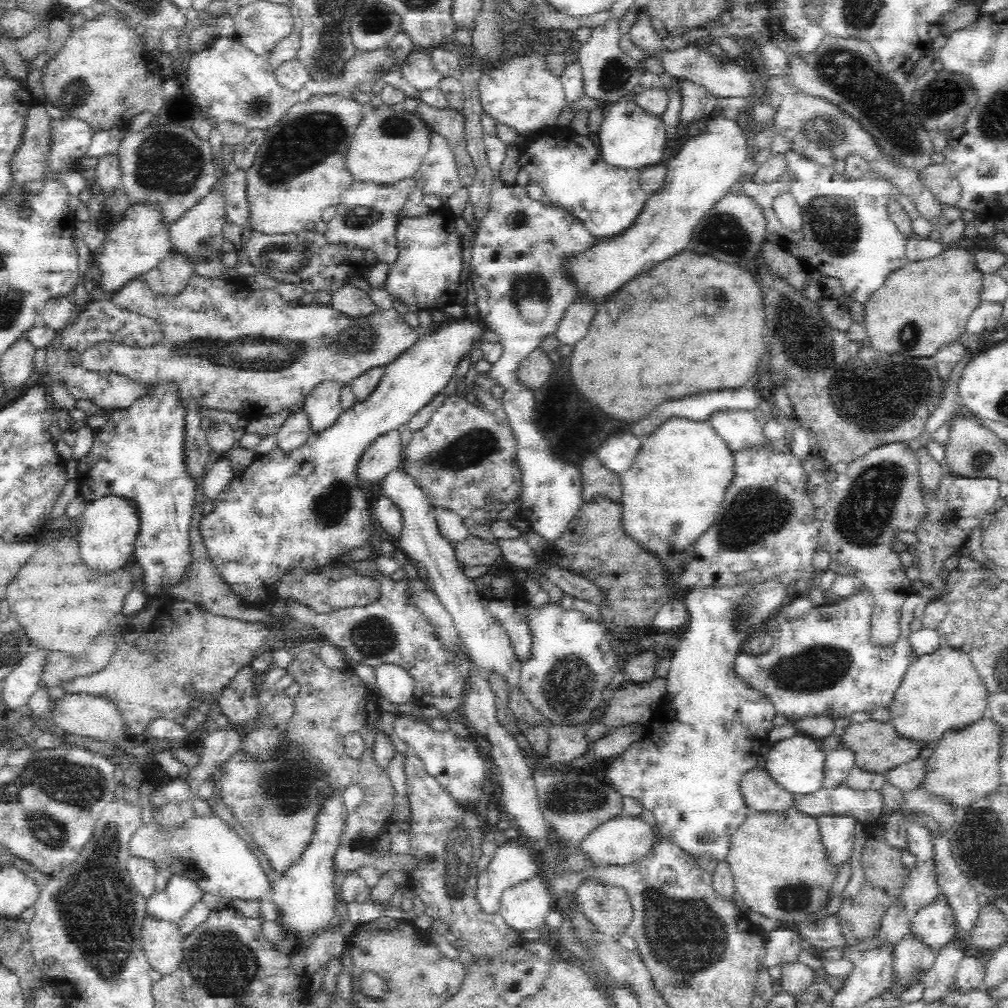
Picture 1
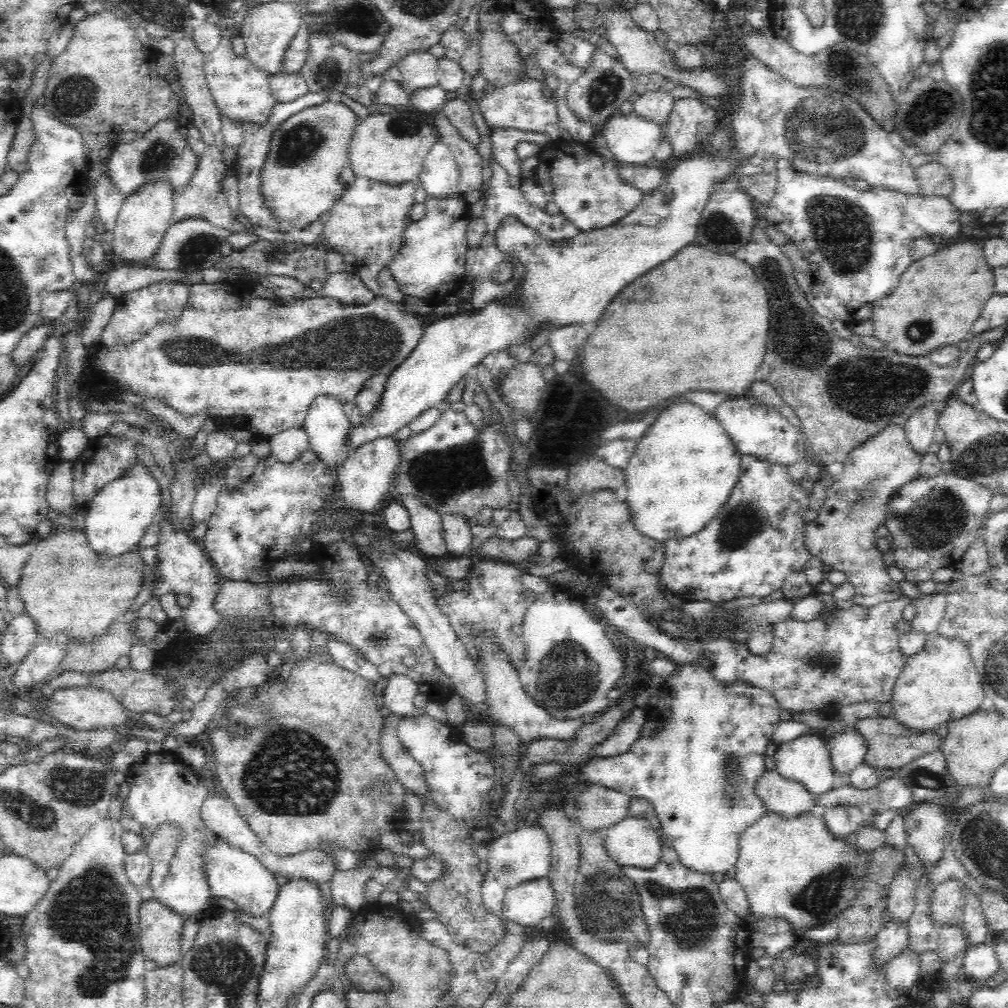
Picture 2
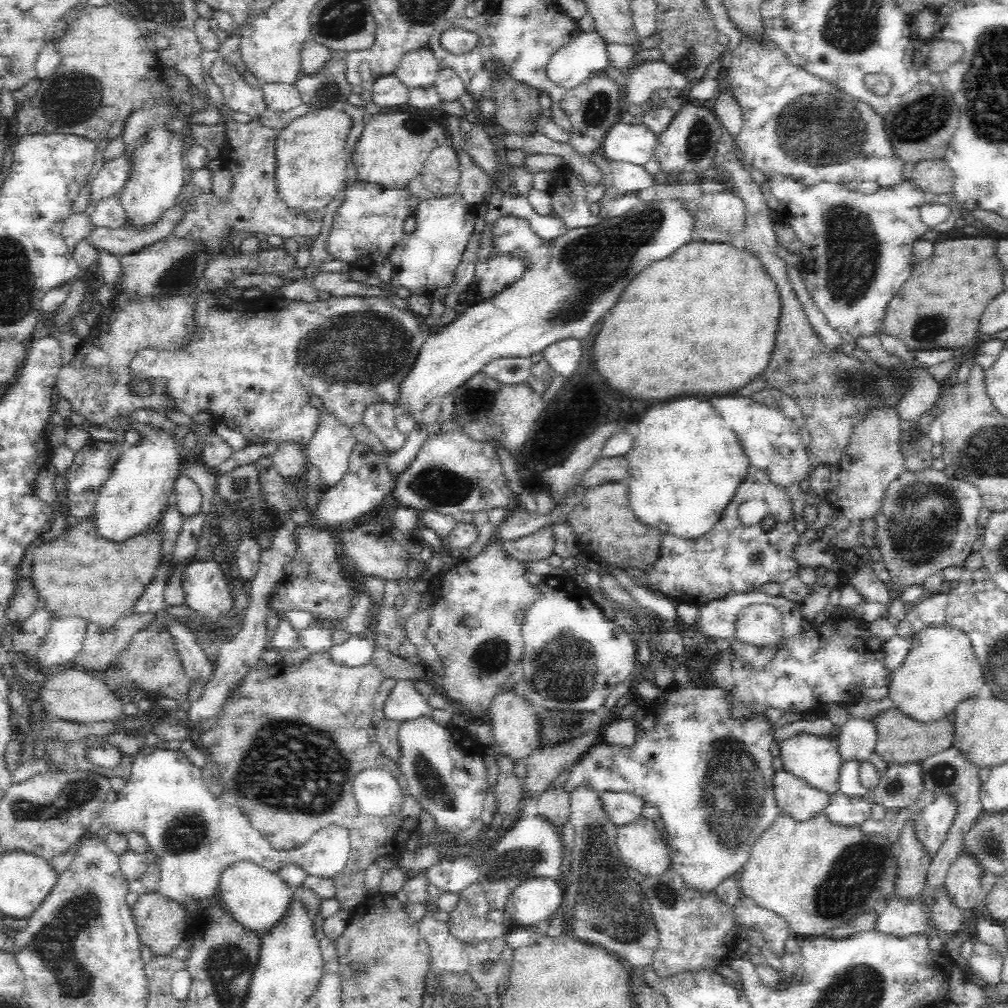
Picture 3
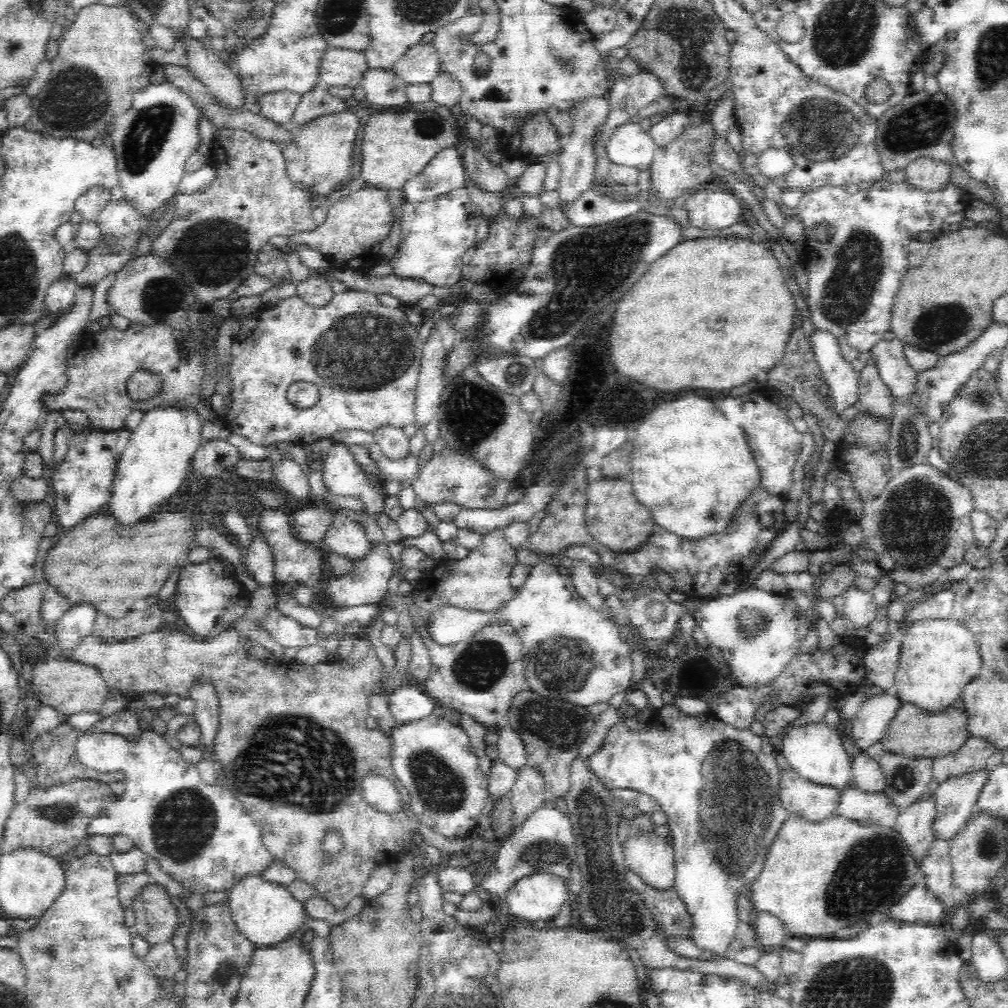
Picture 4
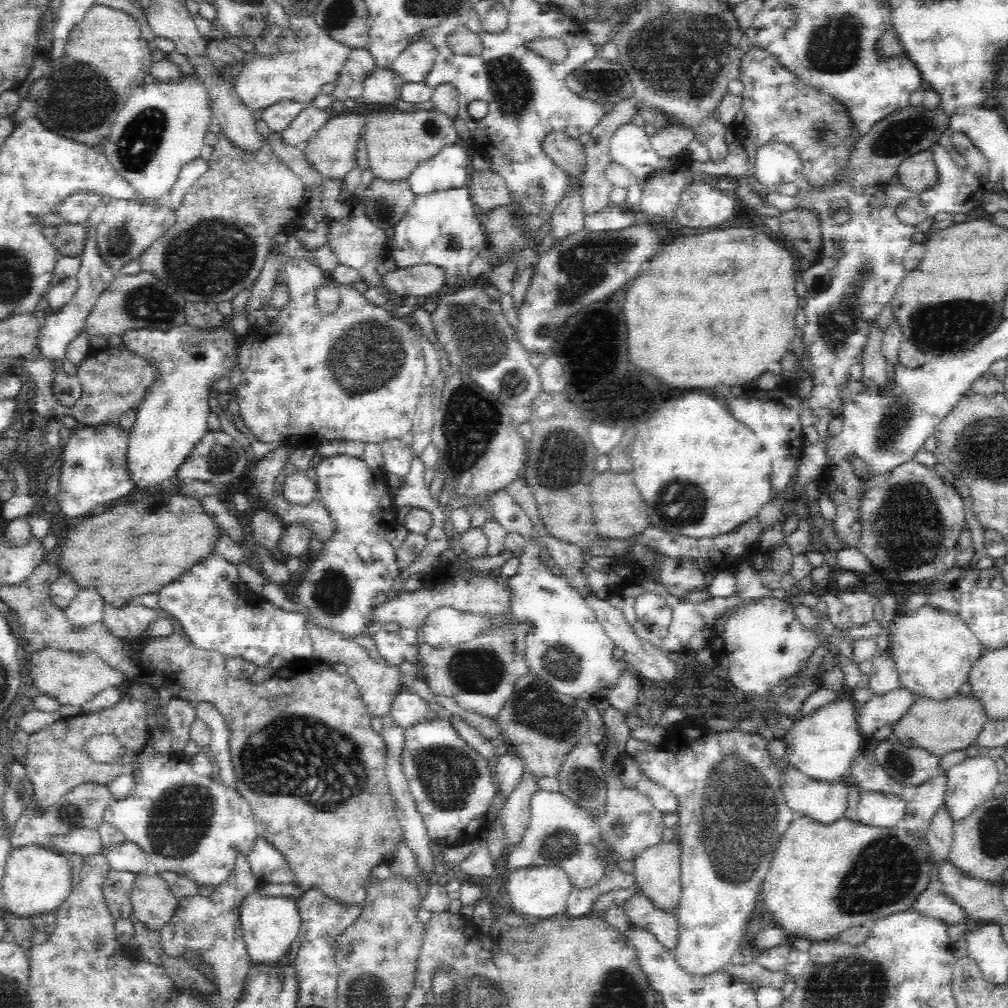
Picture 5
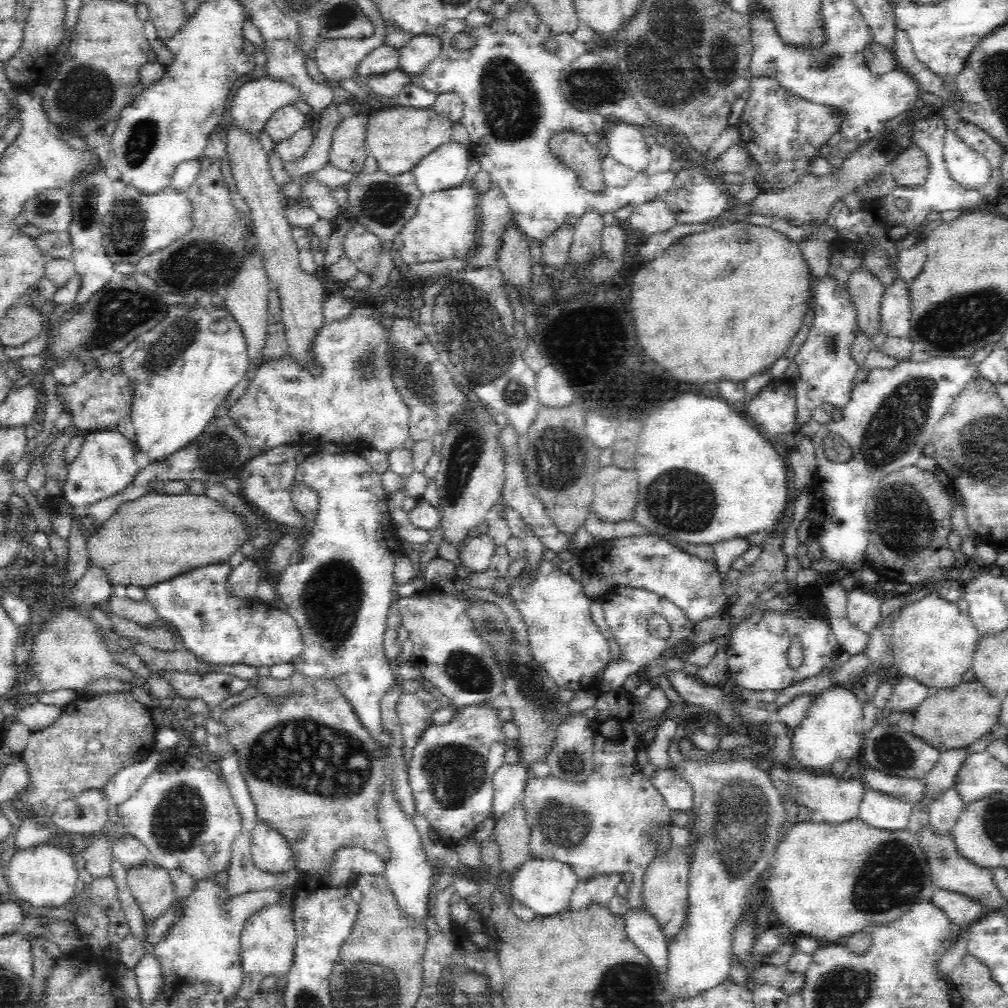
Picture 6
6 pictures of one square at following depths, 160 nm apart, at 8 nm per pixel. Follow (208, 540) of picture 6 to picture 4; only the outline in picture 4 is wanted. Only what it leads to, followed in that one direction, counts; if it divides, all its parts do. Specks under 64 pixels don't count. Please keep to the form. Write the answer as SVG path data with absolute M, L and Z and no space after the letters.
M175 506L174 511L156 512L133 527L120 527L106 515L90 517L65 531L46 553L44 580L72 606L89 604L110 620L126 616L136 600L151 600L176 565L185 565L194 546L192 510Z

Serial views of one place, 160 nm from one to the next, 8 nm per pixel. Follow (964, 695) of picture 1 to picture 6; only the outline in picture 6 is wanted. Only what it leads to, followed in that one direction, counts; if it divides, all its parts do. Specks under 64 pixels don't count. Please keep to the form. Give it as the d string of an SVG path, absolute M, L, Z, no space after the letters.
M937 587L929 594L904 606L891 622L891 655L899 677L917 680L928 690L955 688L972 666L973 654L981 639L969 615L960 611L957 602L944 600Z

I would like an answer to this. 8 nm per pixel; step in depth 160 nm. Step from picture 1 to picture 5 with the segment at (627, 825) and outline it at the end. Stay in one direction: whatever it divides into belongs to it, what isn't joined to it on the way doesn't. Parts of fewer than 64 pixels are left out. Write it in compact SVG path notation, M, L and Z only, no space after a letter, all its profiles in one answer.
M660 842L642 849L633 860L635 881L652 904L668 912L681 897L680 849L674 842Z

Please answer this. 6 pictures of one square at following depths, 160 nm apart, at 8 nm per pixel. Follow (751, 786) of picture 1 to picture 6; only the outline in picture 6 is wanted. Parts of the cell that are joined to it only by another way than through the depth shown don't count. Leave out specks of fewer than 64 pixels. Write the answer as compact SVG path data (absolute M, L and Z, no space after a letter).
M783 764L774 765L770 768L769 774L785 800L795 800L802 807L813 812L810 821L835 825L856 819L858 816L859 806L866 790L858 779L846 781L842 778L835 778L830 773L795 770L786 768Z

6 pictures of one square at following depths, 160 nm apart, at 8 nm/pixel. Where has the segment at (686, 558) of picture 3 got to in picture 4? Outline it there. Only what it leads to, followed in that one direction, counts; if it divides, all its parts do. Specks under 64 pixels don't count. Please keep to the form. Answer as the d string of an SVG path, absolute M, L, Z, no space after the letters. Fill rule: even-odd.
M758 484L734 511L734 516L722 532L701 539L686 540L655 525L649 540L640 550L616 553L615 568L628 573L636 584L644 582L646 578L654 582L654 572L661 572L672 579L673 592L684 594L692 602L716 599L724 584L734 582L739 586L752 577L761 559L768 554L770 544L785 528L785 497L773 496ZM766 513L771 513L776 520L769 529L762 528L758 521Z

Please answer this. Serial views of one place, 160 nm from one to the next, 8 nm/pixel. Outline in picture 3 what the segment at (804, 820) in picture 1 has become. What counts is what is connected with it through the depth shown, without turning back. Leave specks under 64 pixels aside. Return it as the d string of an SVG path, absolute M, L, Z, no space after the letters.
M824 812L802 822L792 819L791 816L780 814L774 819L774 822L758 836L758 839L754 840L754 844L750 847L748 860L742 865L737 876L737 884L739 885L740 892L748 898L751 898L757 907L775 912L778 916L784 918L788 923L792 936L802 934L802 936L814 935L822 937L828 935L830 930L835 926L846 924L861 912L872 910L874 906L878 908L878 904L882 904L883 900L893 897L898 851L898 844L890 844L885 835L866 836L858 827L845 828L844 826L836 826L829 821L829 818Z

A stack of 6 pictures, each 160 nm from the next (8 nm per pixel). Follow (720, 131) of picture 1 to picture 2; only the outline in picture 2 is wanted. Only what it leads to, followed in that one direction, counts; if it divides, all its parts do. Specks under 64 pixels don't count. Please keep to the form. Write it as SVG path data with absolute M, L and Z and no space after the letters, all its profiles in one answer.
M732 146L726 151L718 151L707 148L684 155L678 164L667 166L667 179L649 195L641 200L638 207L627 216L624 216L617 224L598 231L581 232L576 239L547 243L542 237L536 235L532 229L524 227L518 220L509 218L502 224L497 232L498 247L511 257L517 258L524 267L526 275L523 283L522 306L518 308L506 307L503 304L490 304L480 310L473 309L466 315L454 314L452 317L444 317L441 320L430 323L423 332L416 348L410 352L398 367L393 368L387 377L387 381L378 404L369 415L362 415L357 425L350 425L345 438L347 449L354 452L366 442L372 442L377 438L390 437L400 428L418 418L422 412L437 406L445 401L447 394L466 376L482 363L490 352L502 352L510 345L525 344L531 334L546 323L559 327L570 323L580 323L588 336L598 326L598 320L604 309L614 300L624 288L627 288L634 280L652 271L652 268L660 266L662 262L670 260L682 251L684 246L693 245L698 232L701 214L706 207L710 196L720 187L722 182L733 180L738 177L743 159L737 149Z

